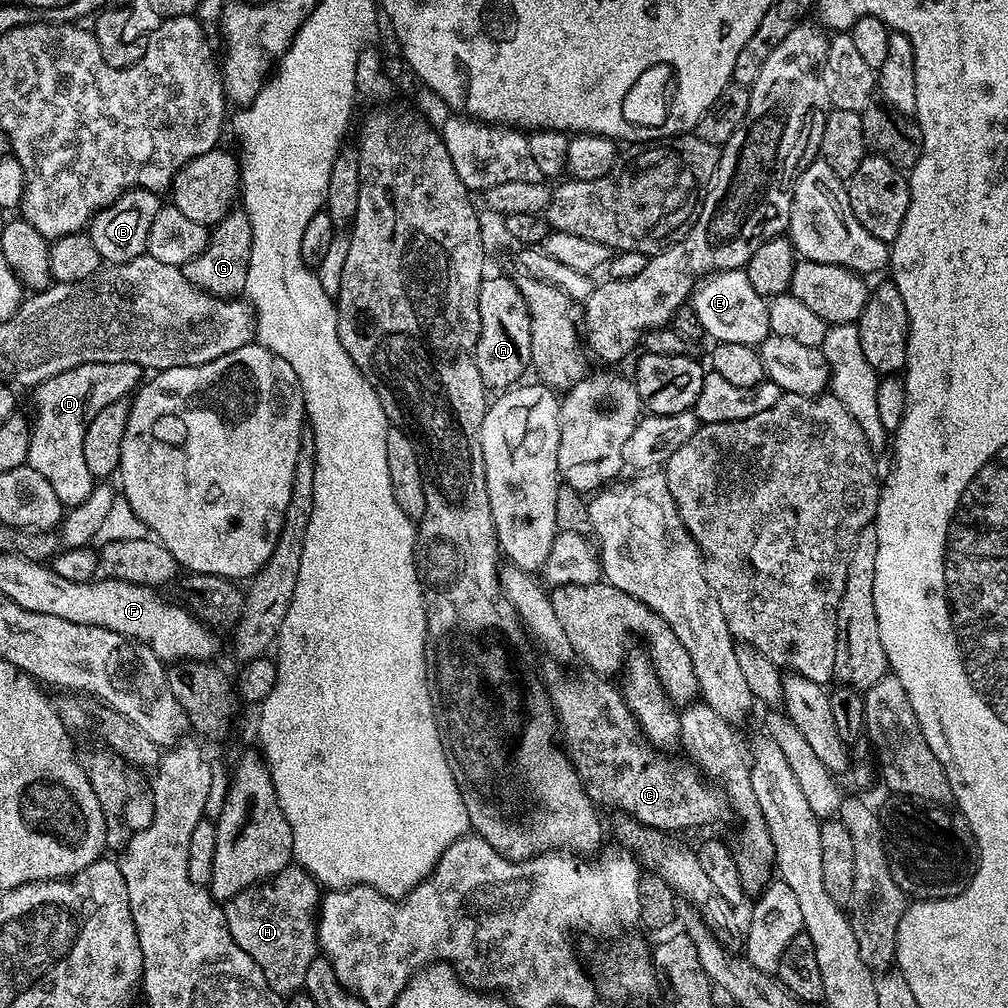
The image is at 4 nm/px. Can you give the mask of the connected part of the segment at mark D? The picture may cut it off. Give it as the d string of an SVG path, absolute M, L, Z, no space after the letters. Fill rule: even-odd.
M98 362L97 364L83 364L74 370L66 370L49 380L43 380L41 384L31 389L30 396L36 403L36 420L31 421L32 437L30 438L30 454L27 467L38 470L50 486L54 486L54 492L65 506L75 506L86 502L90 498L94 487L94 477L90 469L86 467L86 458L82 455L82 442L90 422L110 402L125 399L141 383L142 370L137 364L130 362Z

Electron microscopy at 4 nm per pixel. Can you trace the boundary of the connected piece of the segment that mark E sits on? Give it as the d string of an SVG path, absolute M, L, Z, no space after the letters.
M745 269L709 273L693 289L690 303L699 320L700 329L713 341L722 344L759 347L771 335L767 299L760 296L749 282Z

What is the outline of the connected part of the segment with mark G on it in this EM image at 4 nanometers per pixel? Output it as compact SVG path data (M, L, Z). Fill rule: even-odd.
M243 210L227 212L218 223L211 225L208 244L189 264L183 265L186 278L211 296L236 298L244 292L246 274L250 274L252 227L248 213Z

